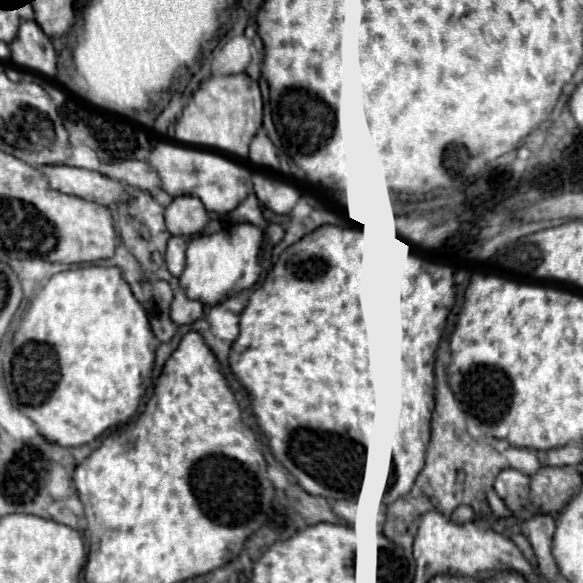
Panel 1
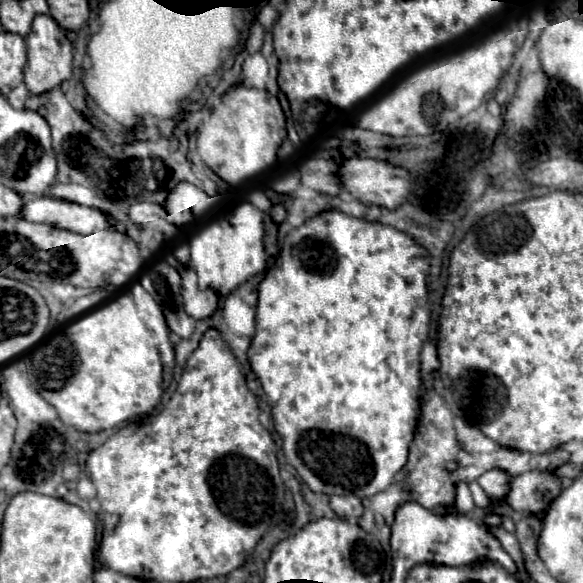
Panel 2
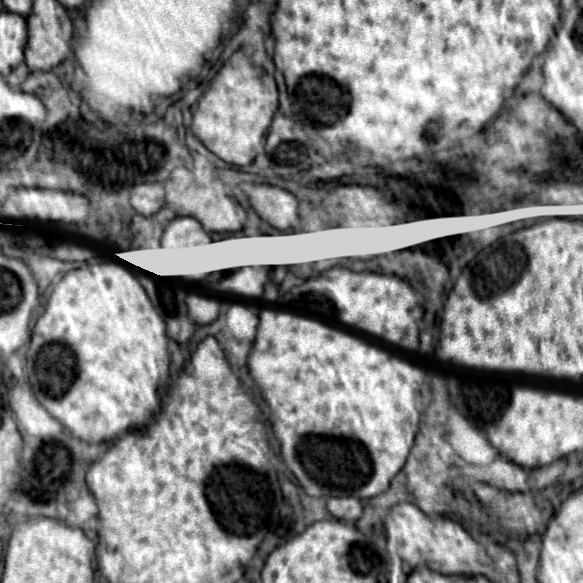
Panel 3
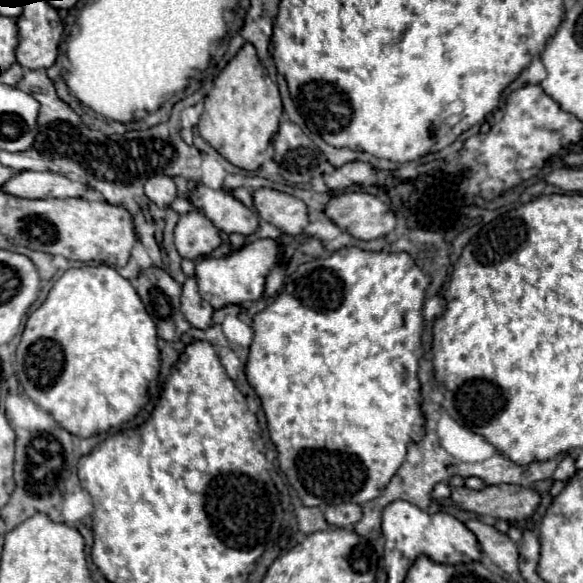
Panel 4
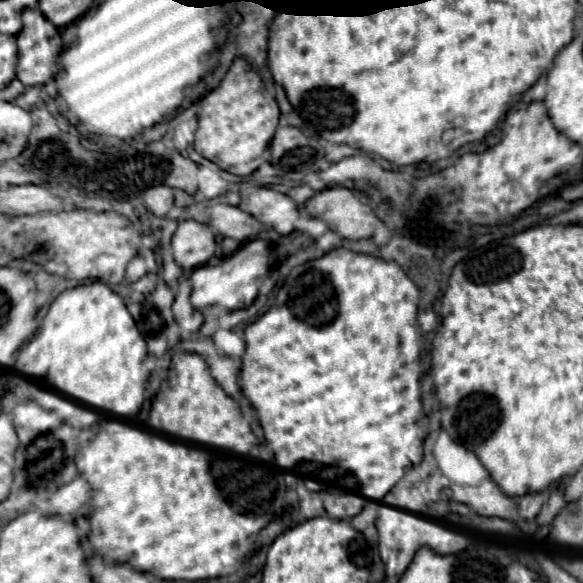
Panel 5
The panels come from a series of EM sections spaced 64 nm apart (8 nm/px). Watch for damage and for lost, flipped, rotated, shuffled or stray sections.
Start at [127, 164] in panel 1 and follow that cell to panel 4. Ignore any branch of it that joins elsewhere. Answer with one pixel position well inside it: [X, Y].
[161, 191]

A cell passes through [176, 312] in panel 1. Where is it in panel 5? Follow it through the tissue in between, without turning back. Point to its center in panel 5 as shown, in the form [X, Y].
[189, 320]

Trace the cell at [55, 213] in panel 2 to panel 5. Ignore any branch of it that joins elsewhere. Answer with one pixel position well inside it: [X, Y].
[31, 201]

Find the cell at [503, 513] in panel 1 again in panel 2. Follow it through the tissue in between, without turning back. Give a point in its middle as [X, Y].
[480, 496]

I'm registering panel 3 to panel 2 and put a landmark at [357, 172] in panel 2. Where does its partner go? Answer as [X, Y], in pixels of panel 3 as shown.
[358, 200]

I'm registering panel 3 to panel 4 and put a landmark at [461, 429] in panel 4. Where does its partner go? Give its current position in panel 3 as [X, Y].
[467, 423]

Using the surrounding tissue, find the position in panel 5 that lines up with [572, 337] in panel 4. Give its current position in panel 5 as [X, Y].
[572, 349]

